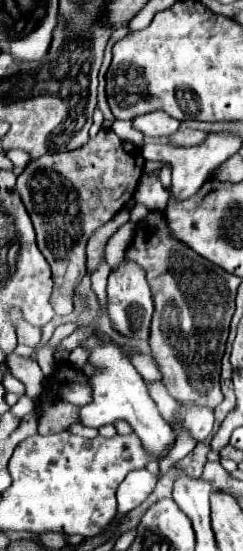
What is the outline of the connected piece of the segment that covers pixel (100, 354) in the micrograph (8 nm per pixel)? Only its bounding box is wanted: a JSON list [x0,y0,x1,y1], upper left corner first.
[80,335,174,459]

